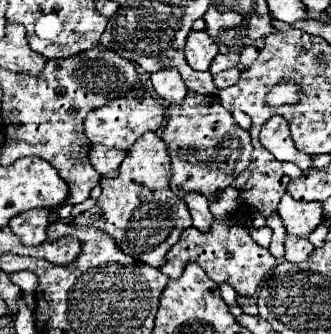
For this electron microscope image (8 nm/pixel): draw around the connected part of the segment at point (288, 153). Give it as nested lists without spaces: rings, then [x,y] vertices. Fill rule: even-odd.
[[[273,116],[263,128],[261,128],[261,144],[281,162],[295,162],[301,170],[311,168],[311,156],[303,154],[295,148],[291,142],[287,120],[281,116]]]

